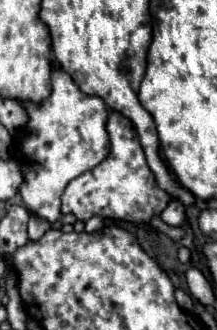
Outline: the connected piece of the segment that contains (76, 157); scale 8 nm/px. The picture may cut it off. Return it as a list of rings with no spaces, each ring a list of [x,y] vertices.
[[[64,70],[52,72],[52,94],[44,102],[34,104],[26,100],[20,104],[28,114],[28,124],[24,126],[24,134],[28,138],[22,138],[22,148],[18,152],[24,178],[20,186],[20,196],[24,200],[24,206],[34,216],[38,216],[40,220],[56,222],[62,218],[60,196],[68,182],[88,172],[108,156],[108,108],[98,96],[90,98],[82,94],[76,82]]]

